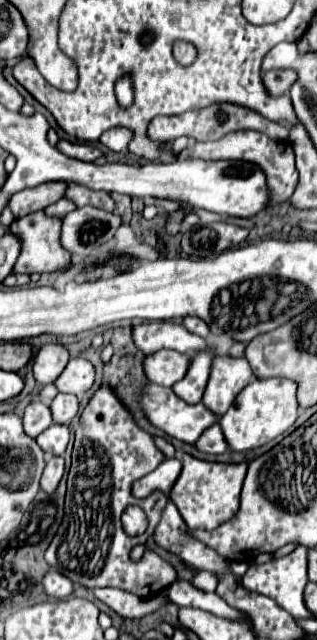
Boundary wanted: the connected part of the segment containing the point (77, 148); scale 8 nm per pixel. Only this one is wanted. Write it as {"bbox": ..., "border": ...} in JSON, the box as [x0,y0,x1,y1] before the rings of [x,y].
{"bbox":[56,141,104,161],"border":[[[60,141],[56,145],[64,155],[70,155],[74,159],[80,159],[80,161],[96,161],[98,157],[102,157],[104,153],[94,147],[94,145],[86,145],[86,143],[70,143],[70,141]]]}

